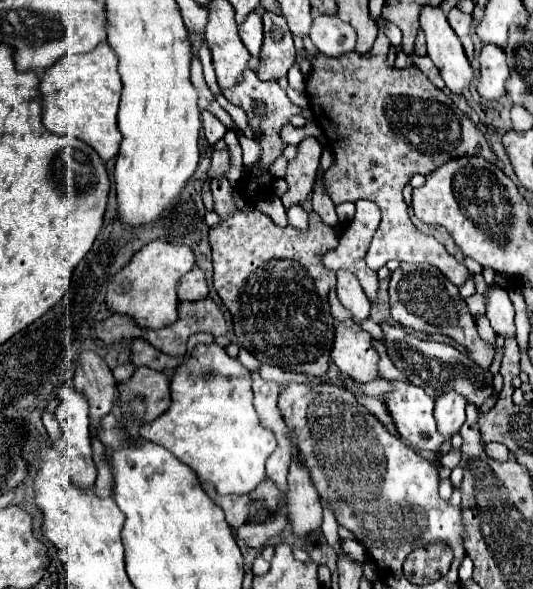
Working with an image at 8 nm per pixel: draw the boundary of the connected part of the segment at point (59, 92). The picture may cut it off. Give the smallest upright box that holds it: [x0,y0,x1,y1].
[40,43,122,161]

